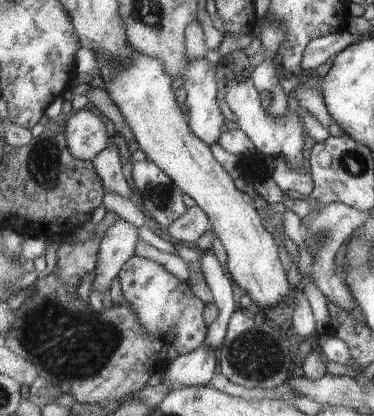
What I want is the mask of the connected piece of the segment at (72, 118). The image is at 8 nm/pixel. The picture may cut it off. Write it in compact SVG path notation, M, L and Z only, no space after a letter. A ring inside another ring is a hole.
M79 110L69 116L62 128L70 152L78 160L92 161L106 150L110 140L108 124L92 110Z

